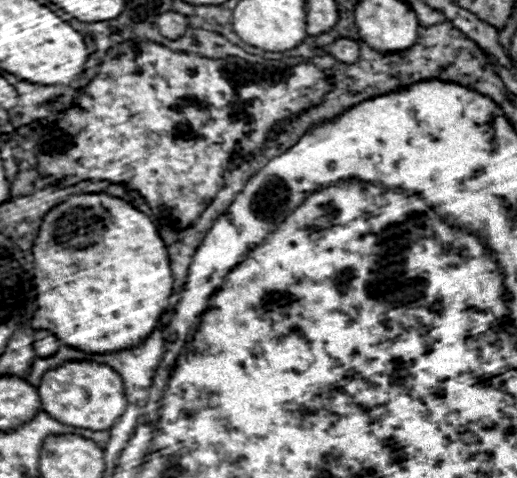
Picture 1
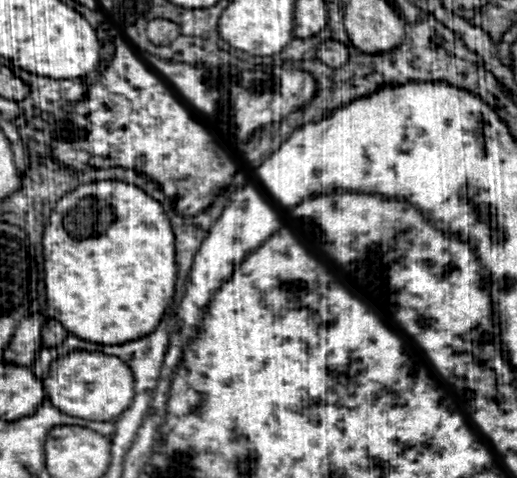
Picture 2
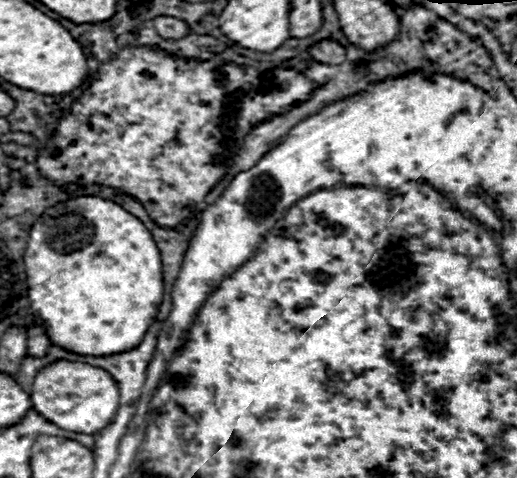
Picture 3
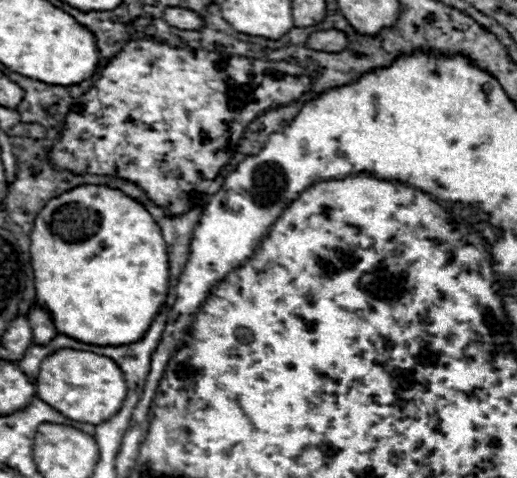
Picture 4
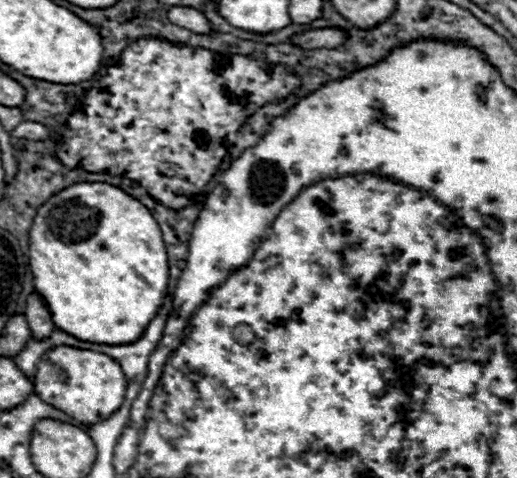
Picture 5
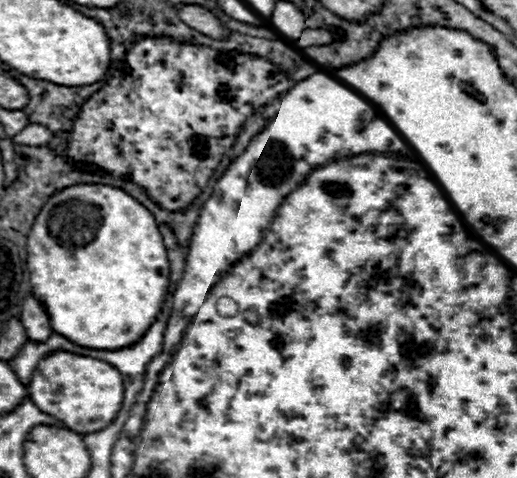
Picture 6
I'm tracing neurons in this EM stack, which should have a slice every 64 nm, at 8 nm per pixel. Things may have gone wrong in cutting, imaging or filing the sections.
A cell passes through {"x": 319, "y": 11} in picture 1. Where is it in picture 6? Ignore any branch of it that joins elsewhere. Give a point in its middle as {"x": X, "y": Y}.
{"x": 288, "y": 22}

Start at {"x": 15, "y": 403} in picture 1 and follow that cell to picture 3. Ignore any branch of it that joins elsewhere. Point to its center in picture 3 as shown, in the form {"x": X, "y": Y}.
{"x": 1, "y": 401}

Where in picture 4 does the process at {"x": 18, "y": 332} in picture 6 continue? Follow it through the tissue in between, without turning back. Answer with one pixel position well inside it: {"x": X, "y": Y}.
{"x": 18, "y": 338}

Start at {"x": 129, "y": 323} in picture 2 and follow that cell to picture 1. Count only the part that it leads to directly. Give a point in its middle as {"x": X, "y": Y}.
{"x": 103, "y": 277}

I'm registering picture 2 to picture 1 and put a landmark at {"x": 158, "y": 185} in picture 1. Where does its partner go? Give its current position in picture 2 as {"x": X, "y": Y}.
{"x": 173, "y": 173}

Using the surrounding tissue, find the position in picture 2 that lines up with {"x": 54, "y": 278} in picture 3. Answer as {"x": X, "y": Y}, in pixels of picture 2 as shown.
{"x": 71, "y": 262}

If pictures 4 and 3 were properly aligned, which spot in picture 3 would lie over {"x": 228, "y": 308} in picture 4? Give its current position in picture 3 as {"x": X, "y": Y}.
{"x": 221, "y": 316}

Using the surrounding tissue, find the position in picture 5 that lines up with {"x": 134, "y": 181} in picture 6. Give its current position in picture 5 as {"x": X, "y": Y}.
{"x": 132, "y": 177}

